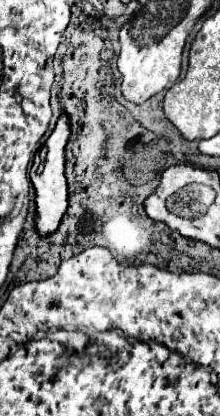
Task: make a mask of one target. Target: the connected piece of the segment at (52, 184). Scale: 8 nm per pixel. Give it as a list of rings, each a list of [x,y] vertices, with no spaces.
[[[63,111],[53,133],[47,137],[45,141],[45,147],[47,147],[47,159],[45,159],[45,165],[41,165],[41,159],[33,159],[33,167],[31,167],[31,181],[33,181],[33,187],[35,187],[35,193],[37,193],[37,231],[41,235],[47,235],[47,233],[53,233],[65,211],[67,211],[67,179],[65,179],[65,147],[69,143],[69,137],[71,137],[71,121],[69,121],[69,115]]]

